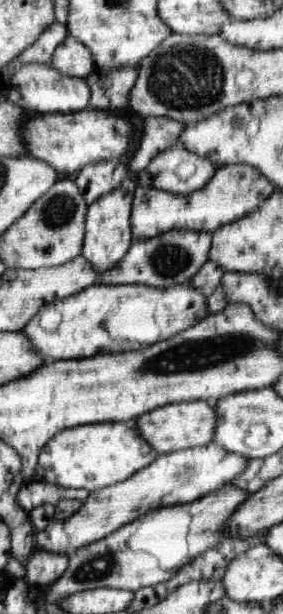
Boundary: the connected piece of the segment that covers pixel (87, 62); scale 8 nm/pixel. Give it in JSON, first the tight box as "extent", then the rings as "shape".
{"extent":[49,33,96,78],"shape":[[[69,33],[57,44],[49,63],[57,71],[74,78],[85,78],[96,67],[92,51]]]}

